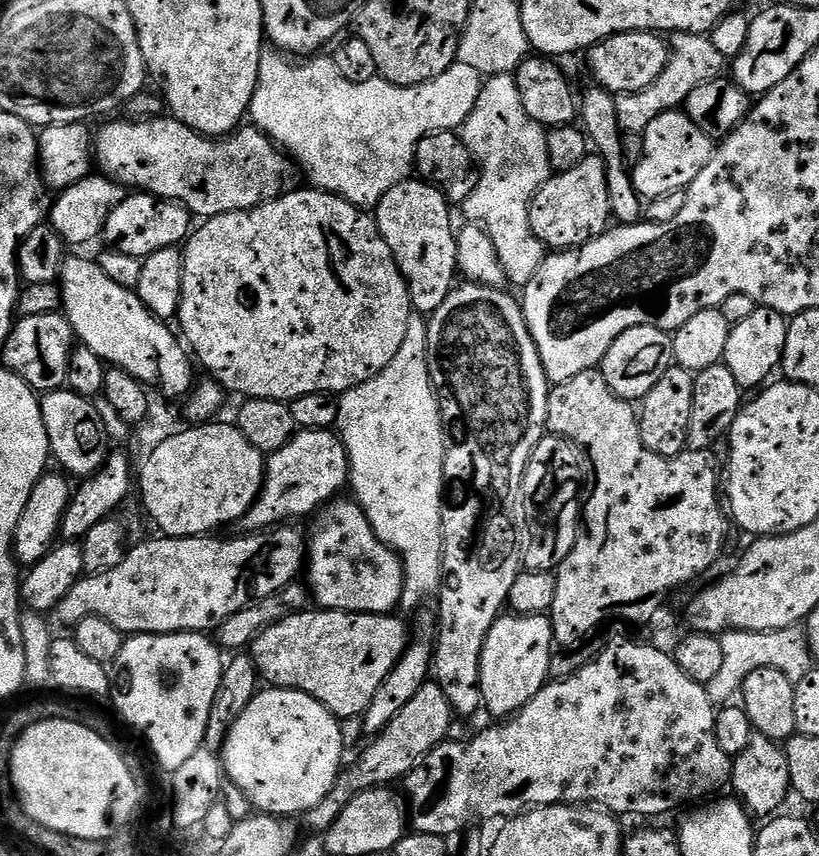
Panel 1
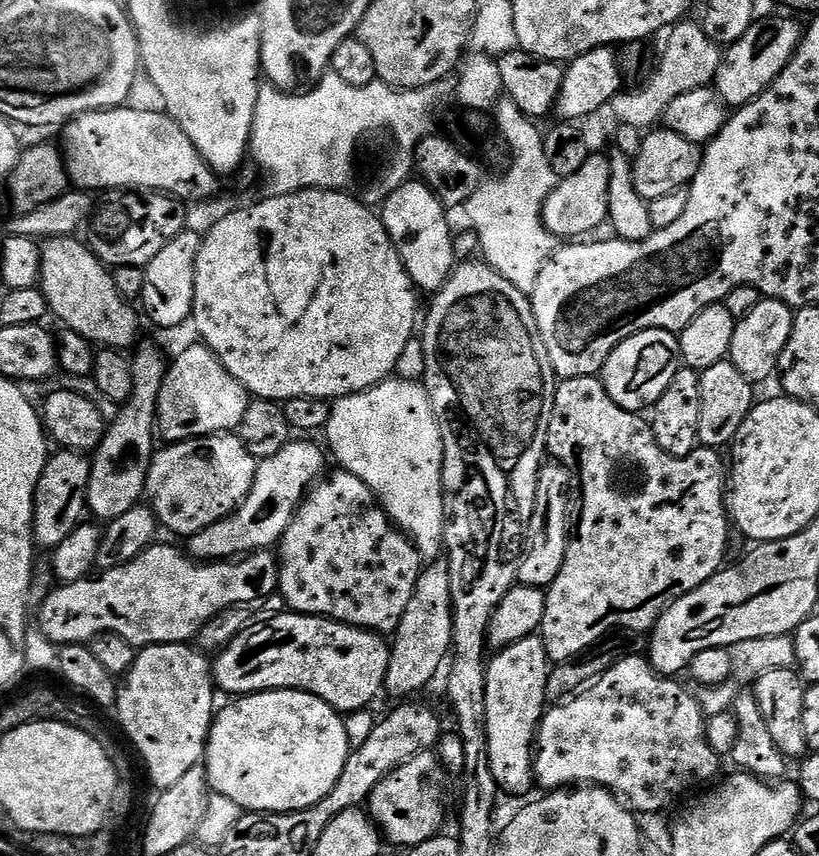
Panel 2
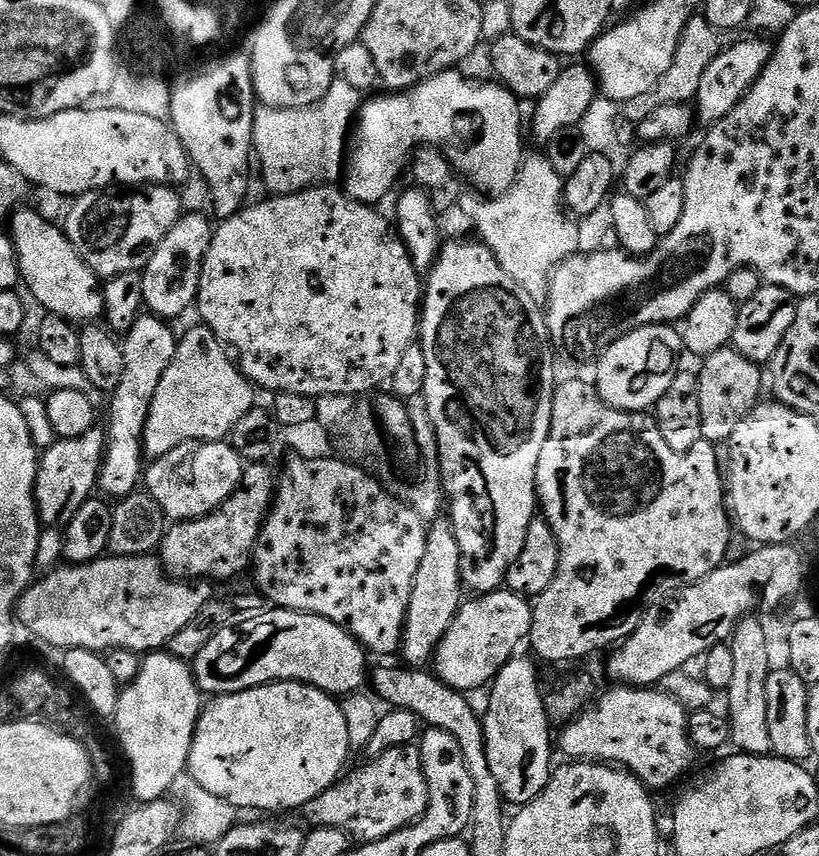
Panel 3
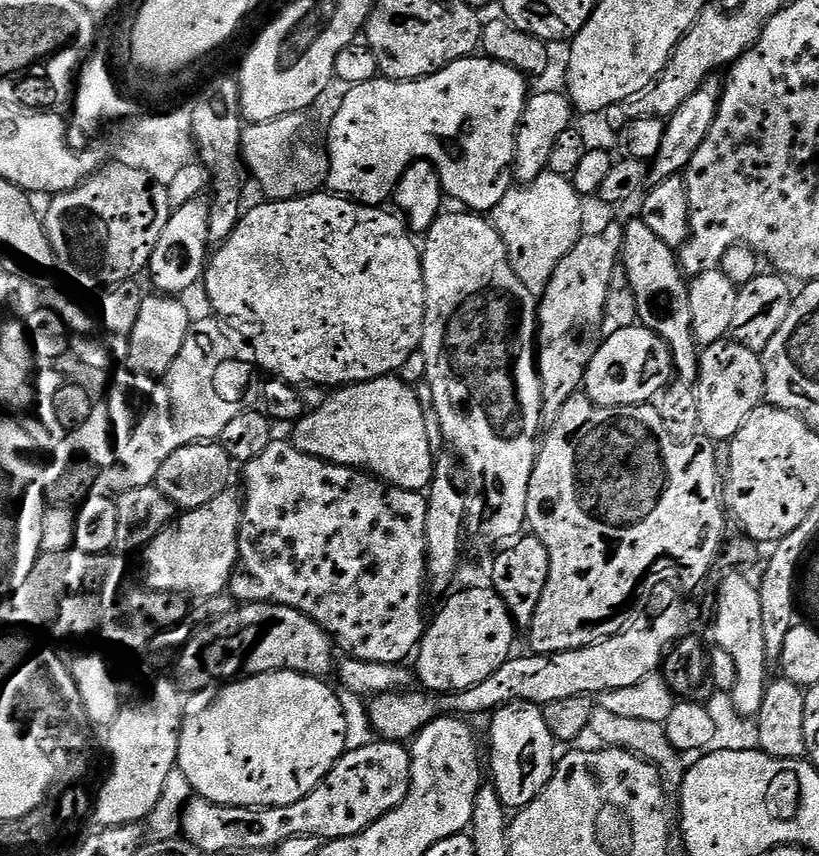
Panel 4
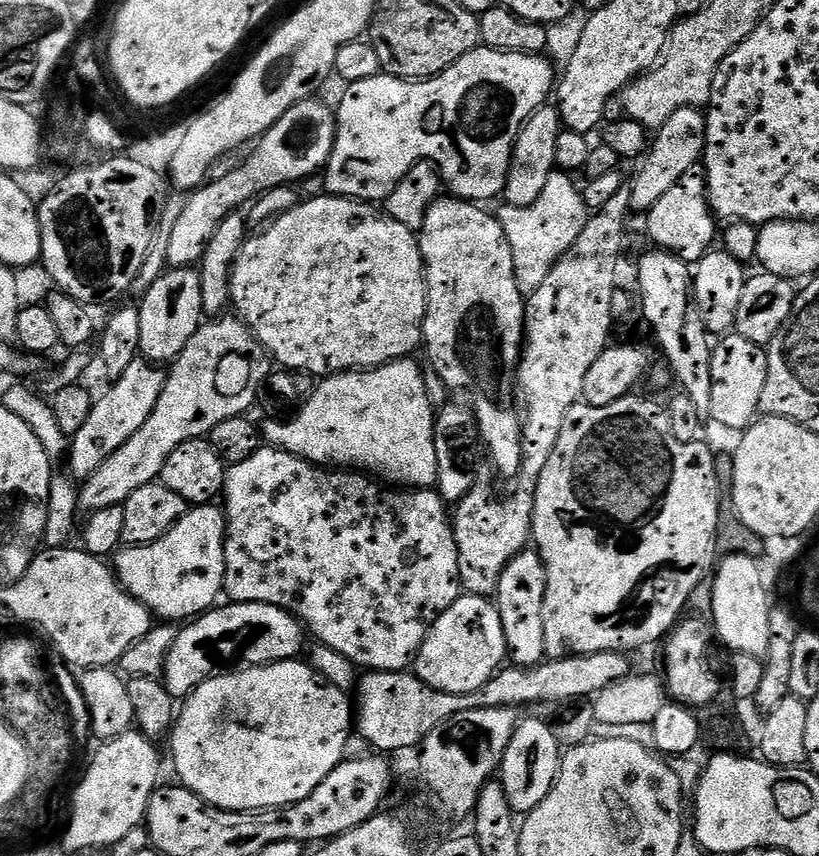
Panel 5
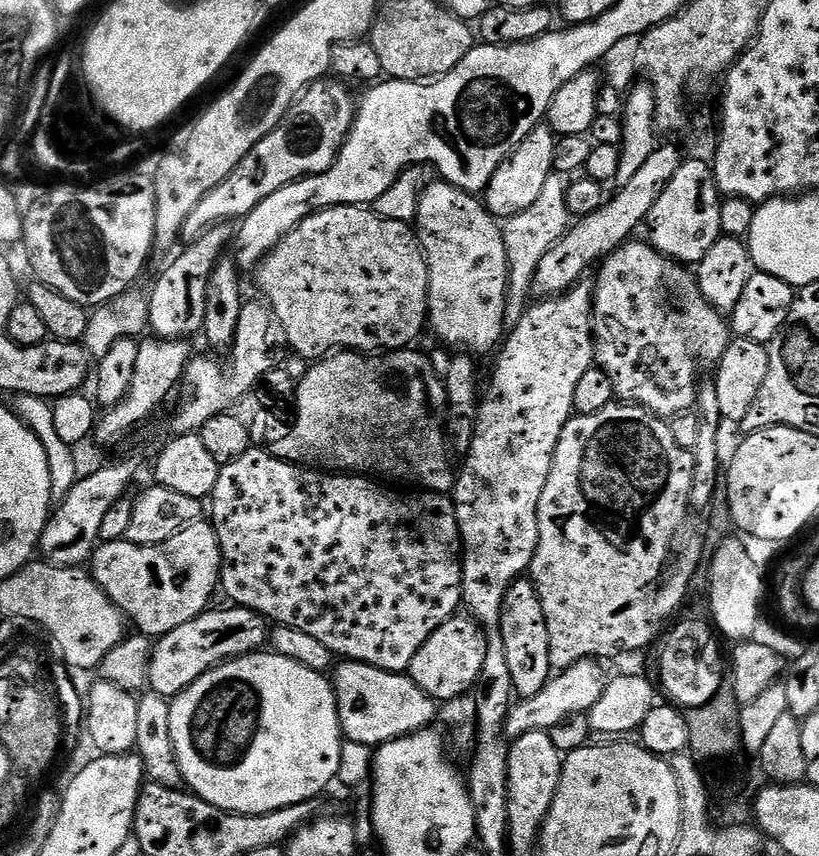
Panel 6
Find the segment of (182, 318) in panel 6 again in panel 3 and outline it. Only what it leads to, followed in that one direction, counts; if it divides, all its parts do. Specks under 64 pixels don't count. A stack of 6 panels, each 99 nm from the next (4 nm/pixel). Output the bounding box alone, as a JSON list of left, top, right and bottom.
[98,314,178,498]

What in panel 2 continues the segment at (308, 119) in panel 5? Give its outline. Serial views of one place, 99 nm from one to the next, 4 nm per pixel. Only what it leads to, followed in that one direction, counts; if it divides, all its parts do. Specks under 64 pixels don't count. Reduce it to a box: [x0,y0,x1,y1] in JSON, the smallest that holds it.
[139,231,202,328]

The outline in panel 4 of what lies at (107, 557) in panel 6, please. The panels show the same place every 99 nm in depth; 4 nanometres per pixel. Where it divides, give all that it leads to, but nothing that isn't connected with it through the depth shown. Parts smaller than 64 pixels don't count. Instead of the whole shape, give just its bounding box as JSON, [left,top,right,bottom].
[142,491,244,598]

